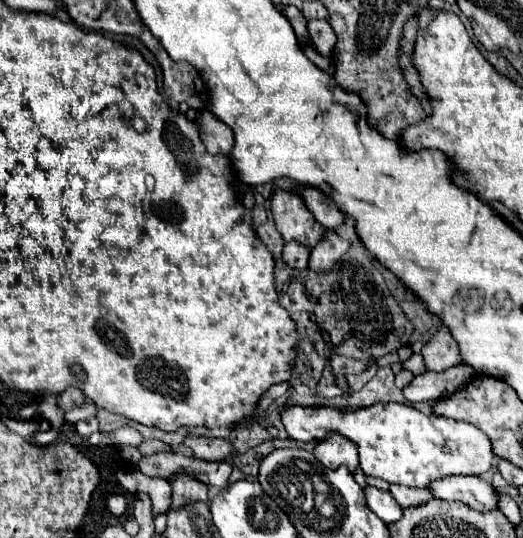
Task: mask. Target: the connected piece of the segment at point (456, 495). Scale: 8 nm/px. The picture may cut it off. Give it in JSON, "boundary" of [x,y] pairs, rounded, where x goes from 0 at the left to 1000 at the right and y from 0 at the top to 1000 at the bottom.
{"boundary":[[[849,887],[849,894],[830,894],[818,901],[818,913],[837,924],[837,928],[857,928],[857,931],[883,931],[899,939],[902,946],[914,950],[937,950],[948,942],[948,913],[941,901],[922,894],[918,887]]]}

